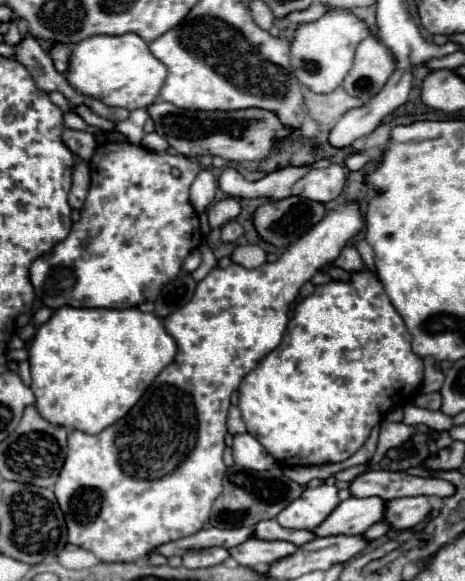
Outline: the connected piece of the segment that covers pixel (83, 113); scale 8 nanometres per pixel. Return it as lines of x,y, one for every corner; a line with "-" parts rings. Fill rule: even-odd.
81,104
81,106
73,106
71,110
73,110
77,116
81,116
89,126
95,126
95,128
101,128
101,130
111,130
111,128
115,126
111,120
97,116
97,114
95,114
89,106
85,106
85,104

